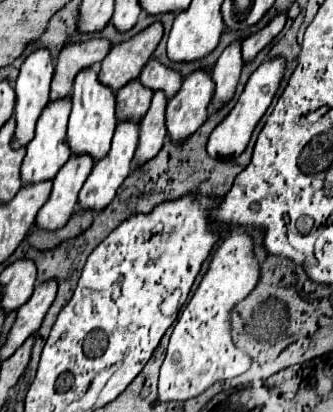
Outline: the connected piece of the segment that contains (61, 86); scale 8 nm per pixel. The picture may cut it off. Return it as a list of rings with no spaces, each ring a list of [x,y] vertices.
[[[95,36],[83,42],[69,40],[57,58],[55,76],[51,84],[51,100],[67,96],[73,88],[73,80],[77,72],[85,66],[101,62],[109,50],[111,50],[111,42],[103,36]]]

